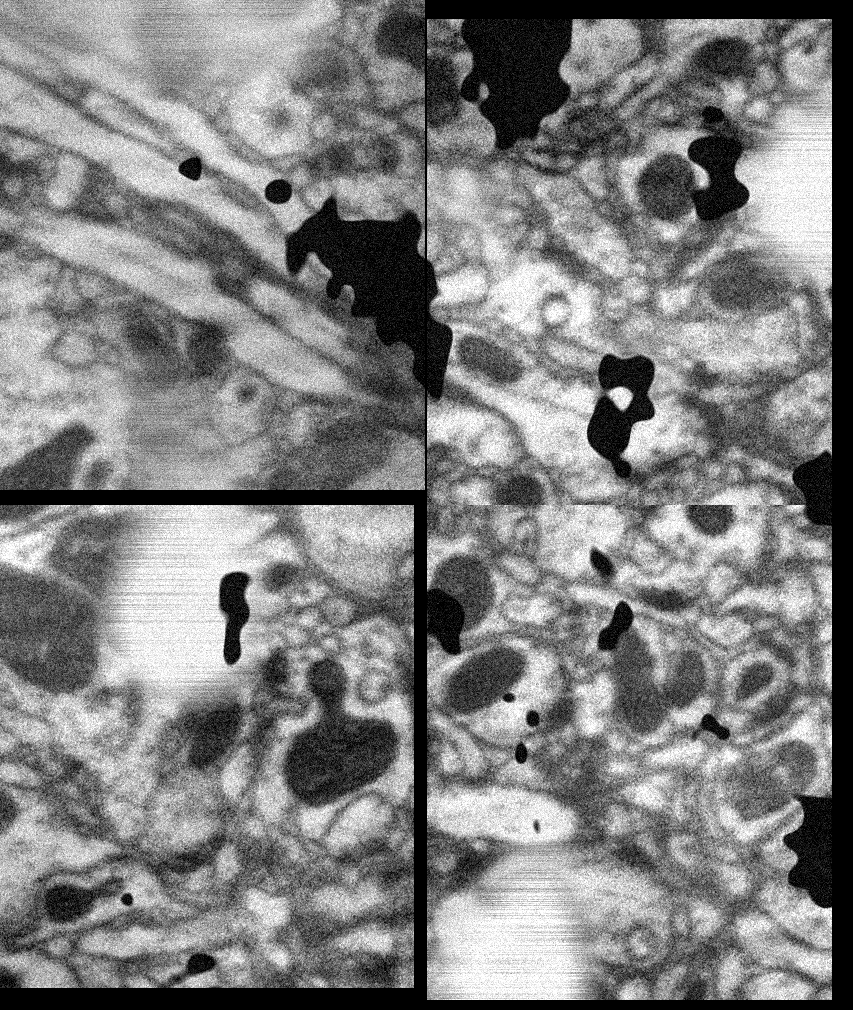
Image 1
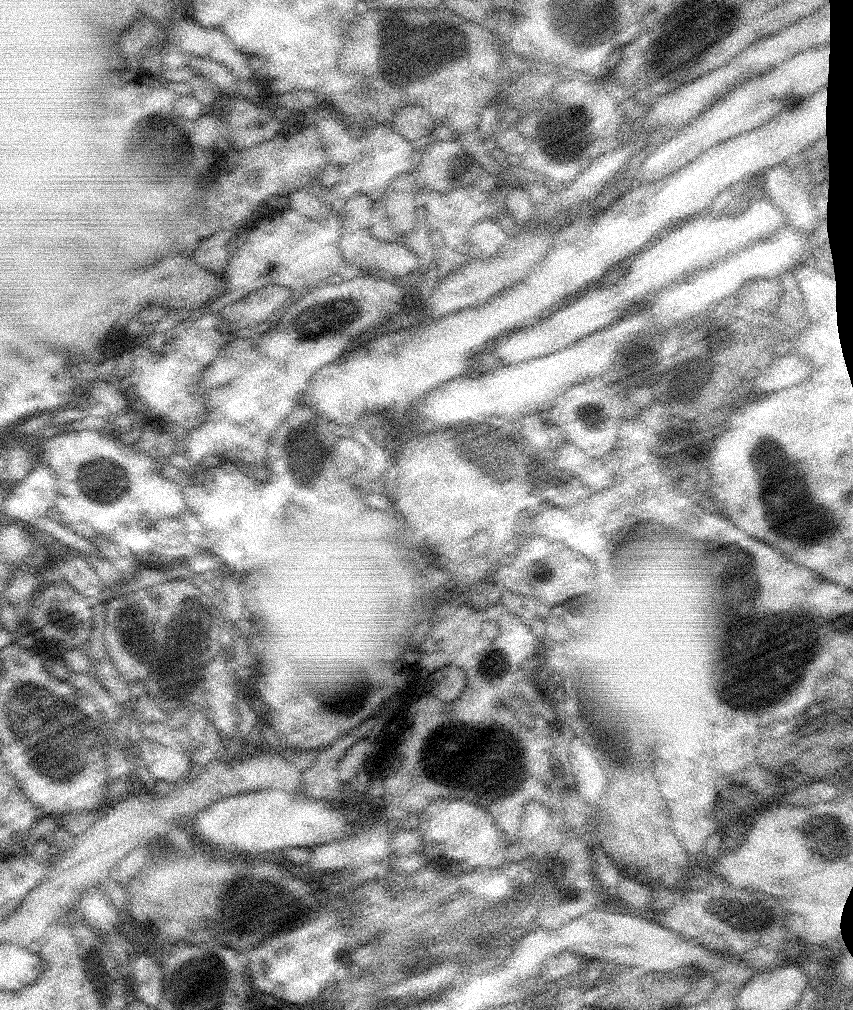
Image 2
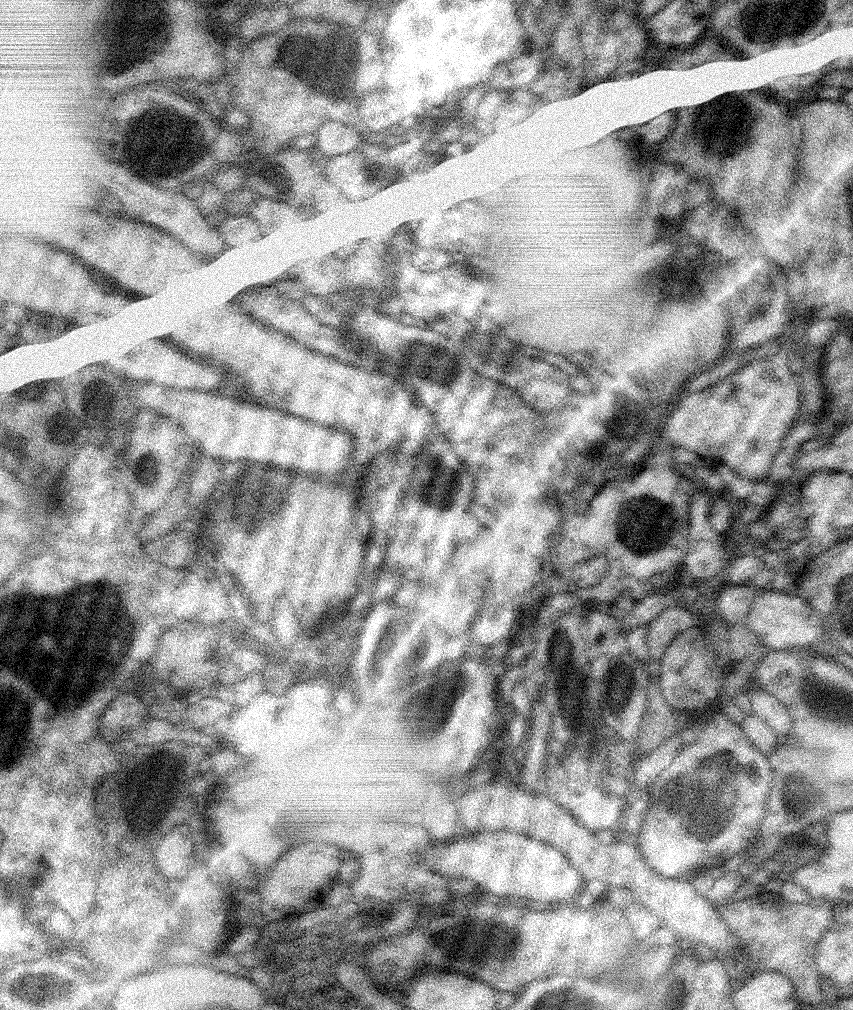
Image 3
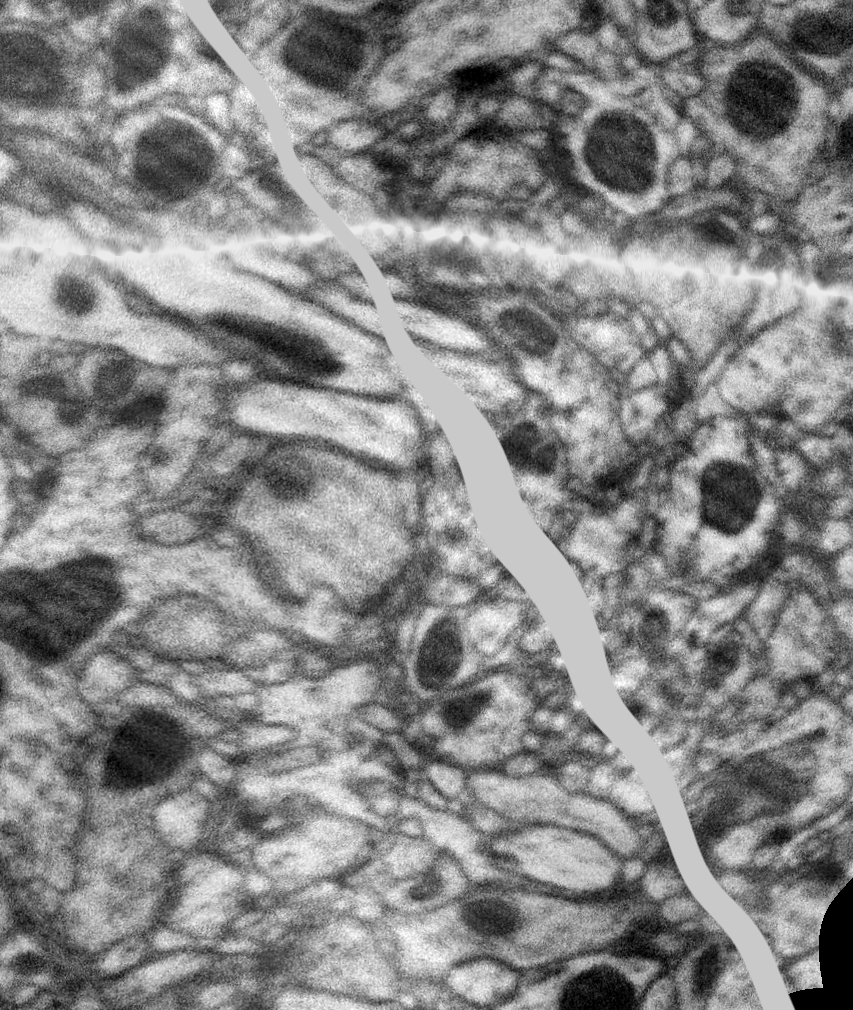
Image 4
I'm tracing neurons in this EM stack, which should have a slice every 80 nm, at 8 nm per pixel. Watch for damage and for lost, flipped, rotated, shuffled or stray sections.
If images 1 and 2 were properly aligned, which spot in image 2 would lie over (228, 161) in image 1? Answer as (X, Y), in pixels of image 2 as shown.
(613, 177)

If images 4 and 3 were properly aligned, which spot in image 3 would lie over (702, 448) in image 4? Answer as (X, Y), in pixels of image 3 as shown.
(627, 478)

